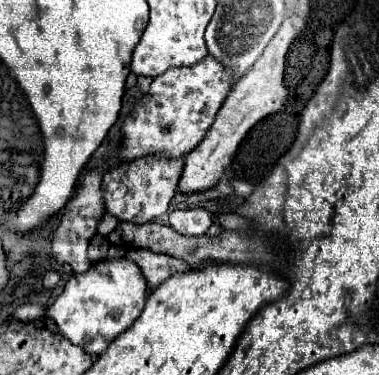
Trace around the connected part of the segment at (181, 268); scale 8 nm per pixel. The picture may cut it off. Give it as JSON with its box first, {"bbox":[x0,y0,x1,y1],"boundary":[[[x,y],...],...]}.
{"bbox":[127,248,189,288],"boundary":[[[129,248],[127,258],[135,260],[135,264],[139,264],[139,270],[143,272],[143,276],[151,288],[157,288],[171,274],[189,272],[189,264],[185,266],[183,260],[167,256],[167,254],[155,254],[145,248]]]}

